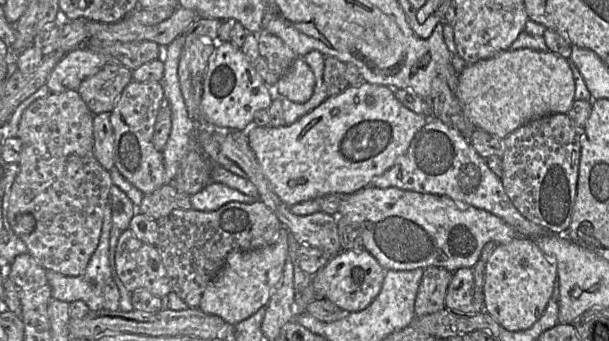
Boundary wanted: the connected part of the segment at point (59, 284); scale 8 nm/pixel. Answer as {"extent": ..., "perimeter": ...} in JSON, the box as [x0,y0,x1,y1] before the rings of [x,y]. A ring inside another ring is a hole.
{"extent":[46,195,113,311],"perimeter":[[[109,195],[109,199],[107,200],[107,203],[104,208],[104,217],[103,217],[99,243],[95,252],[92,254],[89,260],[89,263],[85,269],[85,272],[79,276],[66,276],[64,274],[55,272],[53,270],[46,271],[46,277],[51,286],[53,298],[66,301],[68,303],[71,303],[76,300],[82,300],[87,304],[90,311],[97,311],[104,308],[104,288],[106,286],[106,282],[109,279],[113,279],[111,266],[109,262],[109,237],[110,237],[111,226],[112,226],[112,204],[110,203],[110,195]]]}

